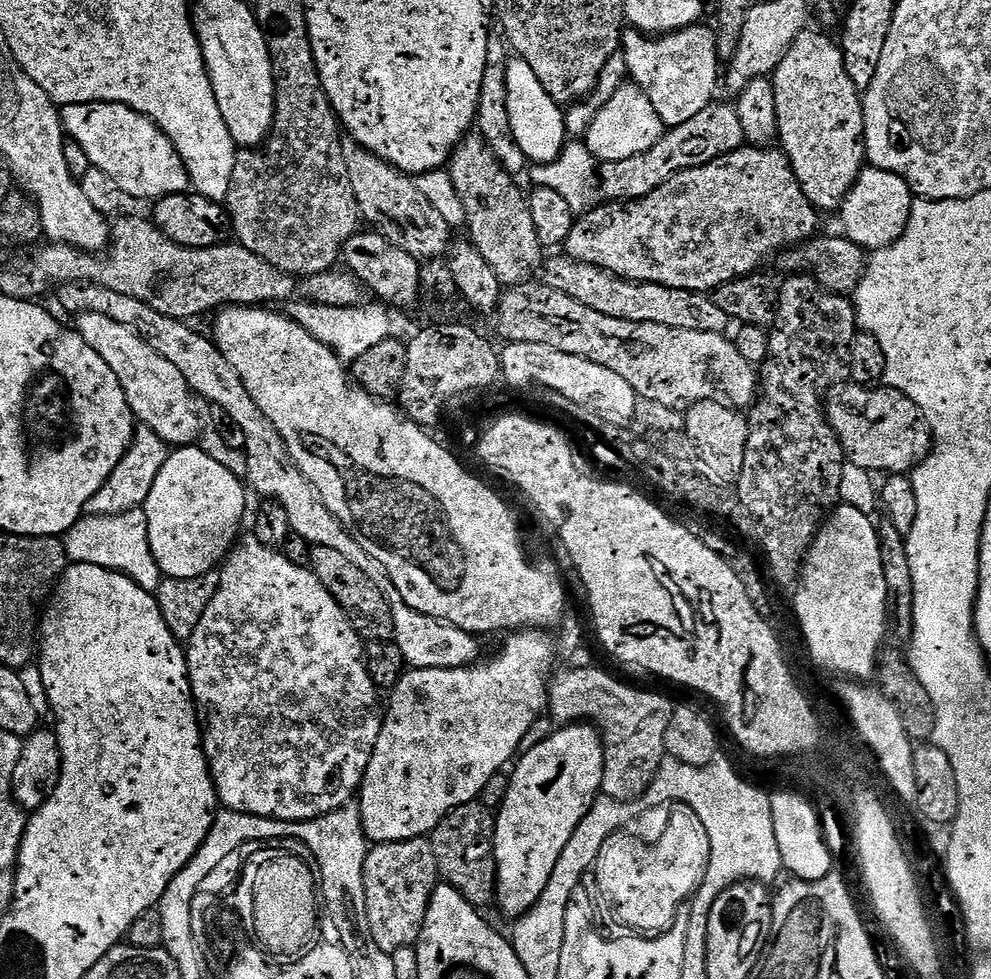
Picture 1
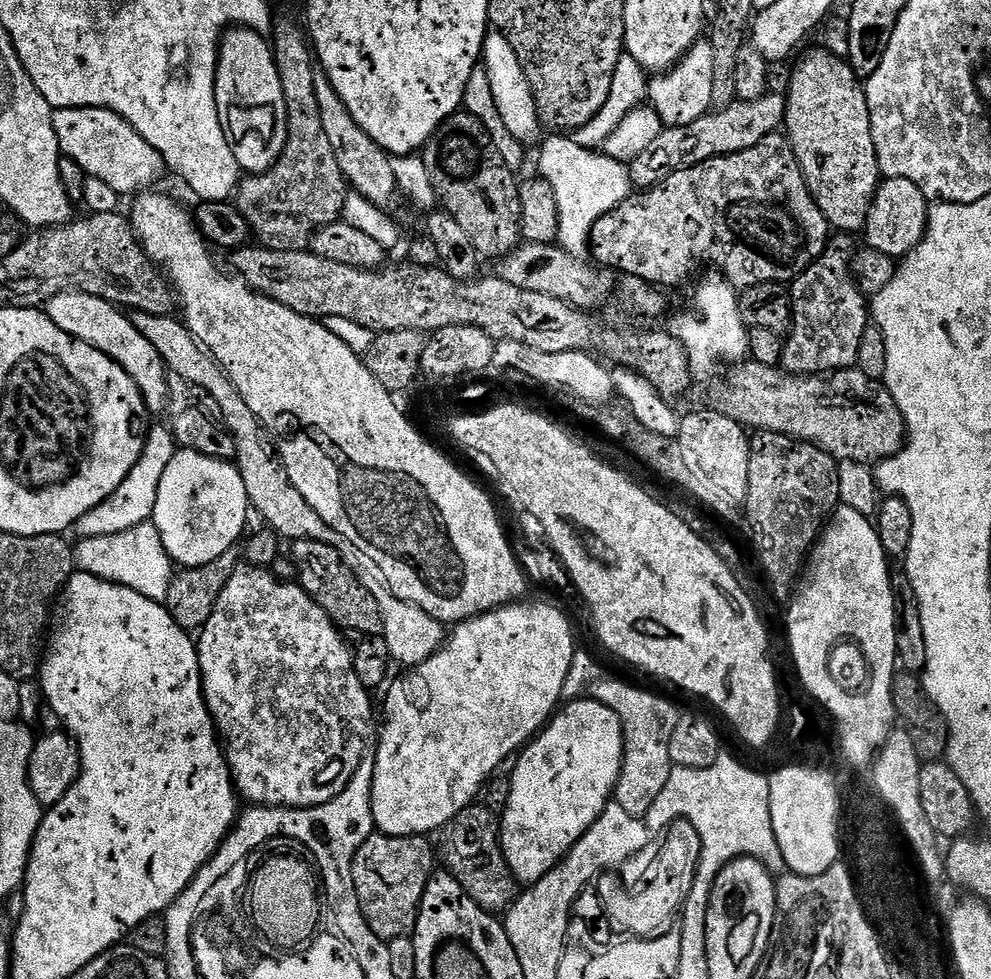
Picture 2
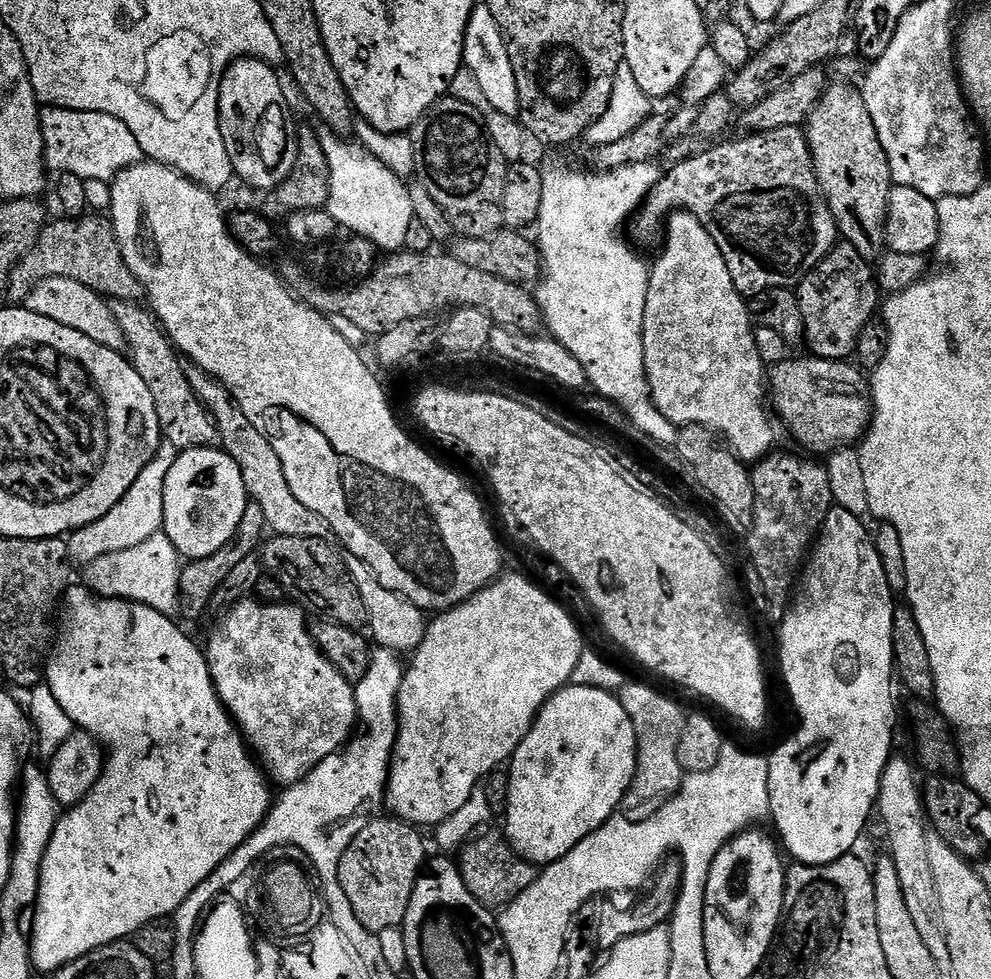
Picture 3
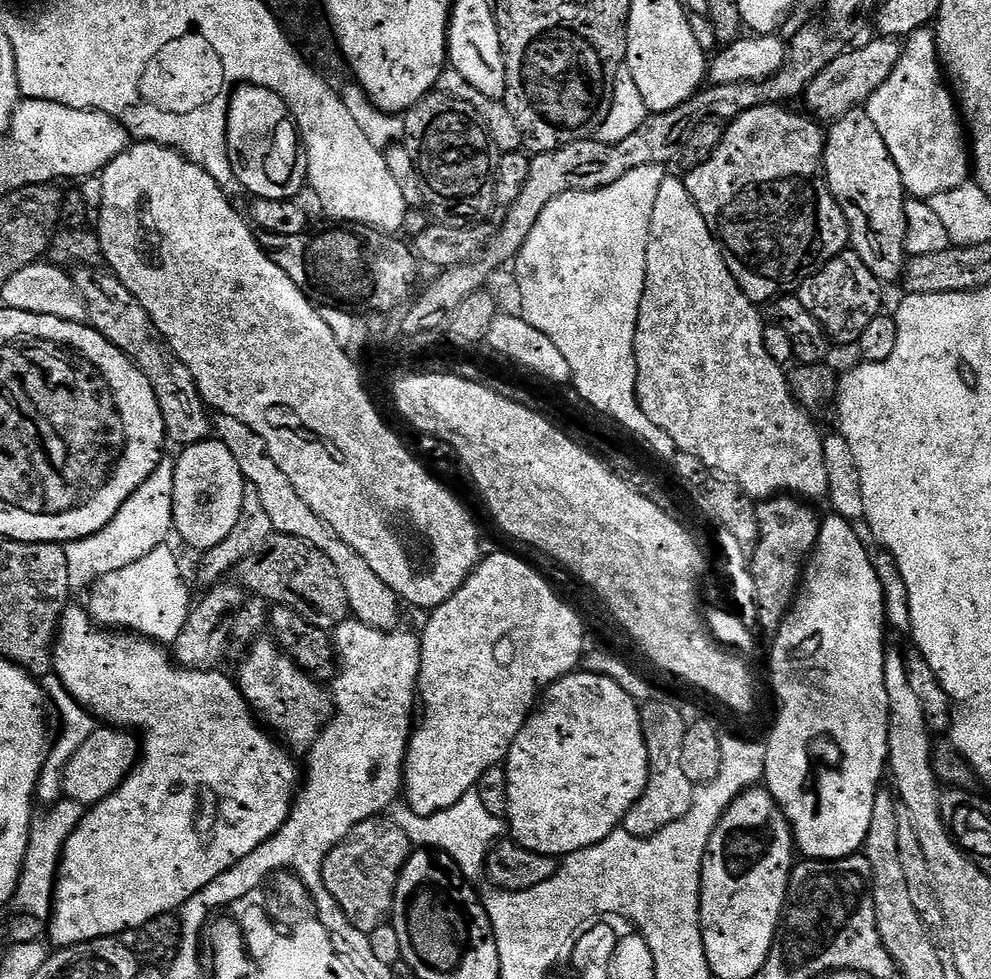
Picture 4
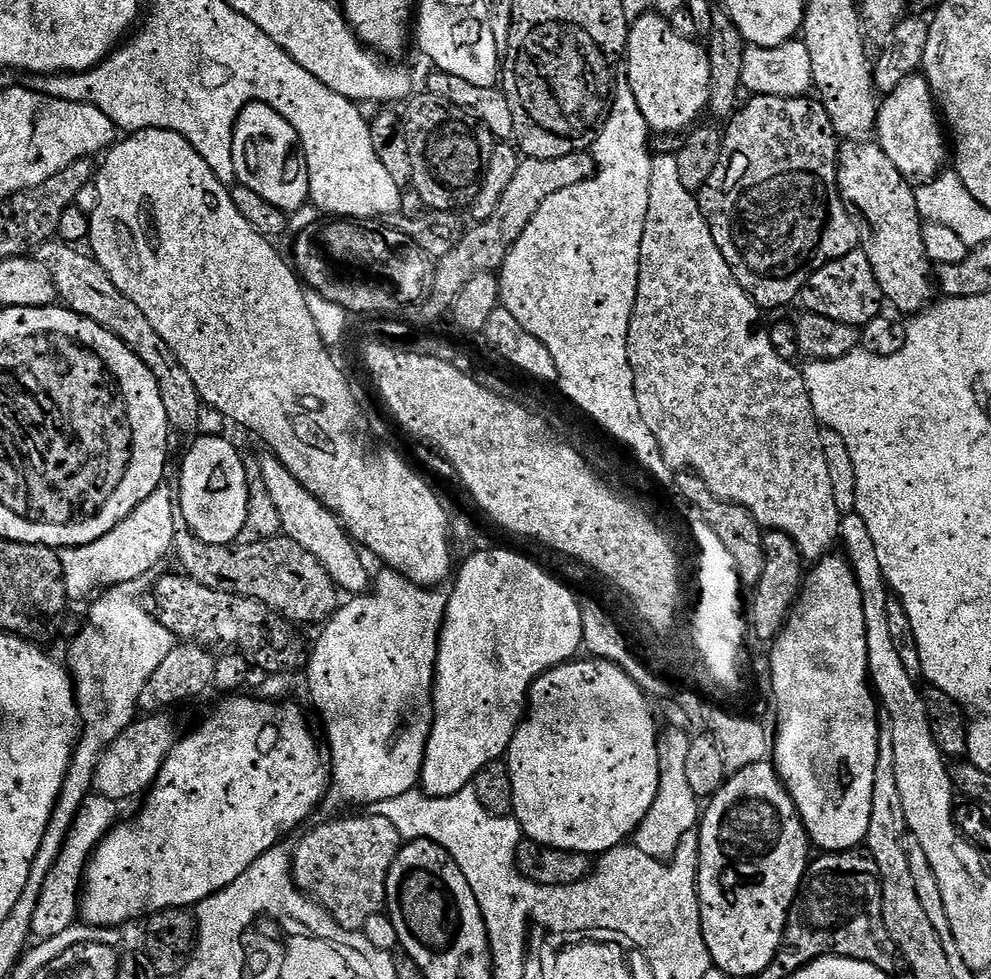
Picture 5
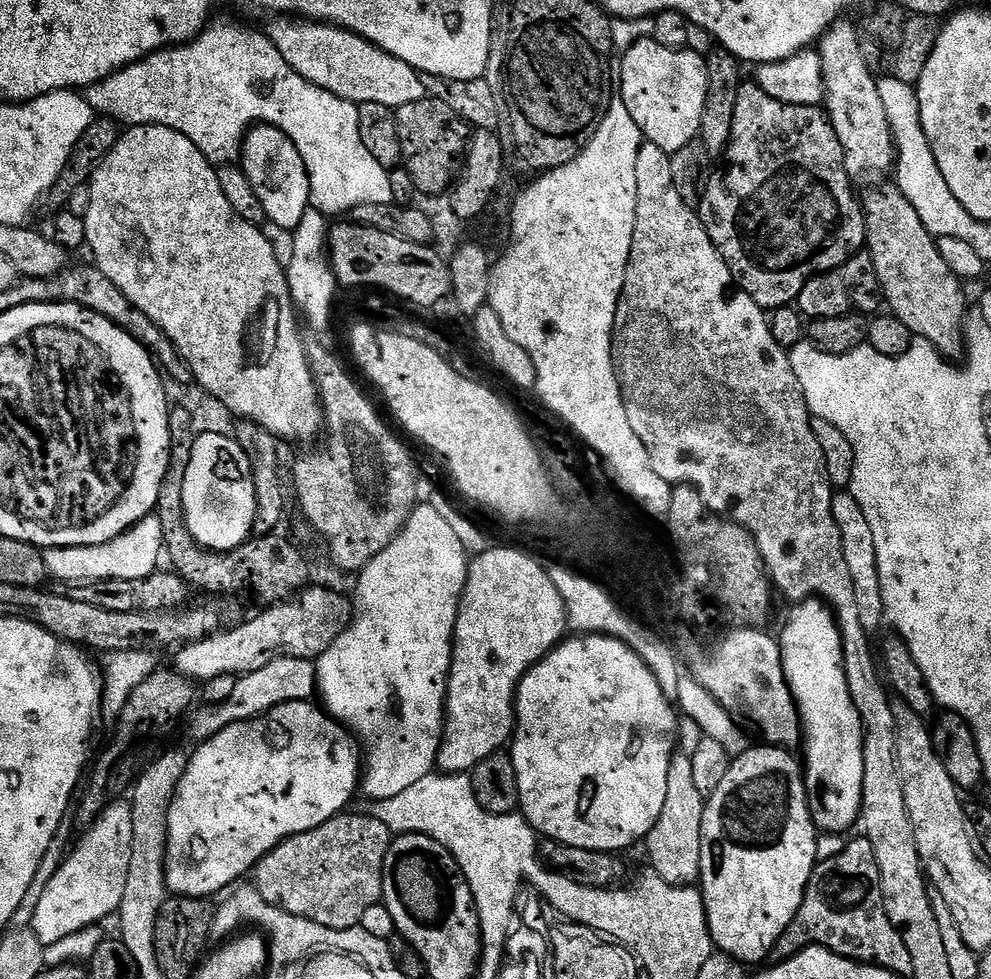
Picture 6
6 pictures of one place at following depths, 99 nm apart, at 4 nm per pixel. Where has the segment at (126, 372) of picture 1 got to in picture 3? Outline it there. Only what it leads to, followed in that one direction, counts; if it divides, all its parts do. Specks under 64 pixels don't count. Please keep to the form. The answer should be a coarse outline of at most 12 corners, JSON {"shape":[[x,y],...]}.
{"shape":[[46,278],[26,306],[124,352],[110,303],[74,278]]}

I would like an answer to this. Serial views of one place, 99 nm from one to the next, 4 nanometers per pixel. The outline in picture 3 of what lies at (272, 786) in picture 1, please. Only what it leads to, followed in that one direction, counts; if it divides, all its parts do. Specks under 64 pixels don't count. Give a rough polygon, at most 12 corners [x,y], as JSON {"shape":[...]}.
{"shape":[[295,602],[208,636],[220,701],[273,785],[358,727],[356,689]]}

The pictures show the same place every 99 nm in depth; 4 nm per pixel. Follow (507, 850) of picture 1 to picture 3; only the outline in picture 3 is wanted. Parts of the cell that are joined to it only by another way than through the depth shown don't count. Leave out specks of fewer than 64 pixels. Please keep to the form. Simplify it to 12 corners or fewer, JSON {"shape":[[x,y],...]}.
{"shape":[[569,683],[510,761],[506,835],[547,866],[636,773],[619,695]]}

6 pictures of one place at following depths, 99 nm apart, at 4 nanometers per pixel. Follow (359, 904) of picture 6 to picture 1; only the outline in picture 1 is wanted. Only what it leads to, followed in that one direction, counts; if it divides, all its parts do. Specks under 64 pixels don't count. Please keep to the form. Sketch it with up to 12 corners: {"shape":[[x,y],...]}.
{"shape":[[431,839],[369,847],[370,934],[415,945],[437,883]]}

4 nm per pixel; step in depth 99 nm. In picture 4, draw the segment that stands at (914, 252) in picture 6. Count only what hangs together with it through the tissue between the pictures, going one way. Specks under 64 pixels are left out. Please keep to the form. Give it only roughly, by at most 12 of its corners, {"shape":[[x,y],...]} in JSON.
{"shape":[[831,121],[824,177],[851,251],[882,282],[906,263],[902,174],[870,122]]}

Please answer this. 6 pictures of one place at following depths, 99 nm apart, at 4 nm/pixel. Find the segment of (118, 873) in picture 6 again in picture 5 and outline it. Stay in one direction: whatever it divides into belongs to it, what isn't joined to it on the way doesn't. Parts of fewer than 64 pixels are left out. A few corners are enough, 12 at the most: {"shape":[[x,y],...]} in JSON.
{"shape":[[90,795],[38,894],[32,935],[77,919],[92,854],[116,827],[117,801]]}

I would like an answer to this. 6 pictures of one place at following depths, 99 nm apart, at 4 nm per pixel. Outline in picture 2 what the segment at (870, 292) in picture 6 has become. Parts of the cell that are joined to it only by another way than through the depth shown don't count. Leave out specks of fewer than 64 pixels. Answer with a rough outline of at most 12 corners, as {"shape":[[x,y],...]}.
{"shape":[[853,237],[791,281],[782,367],[814,376],[855,365],[870,304]]}

